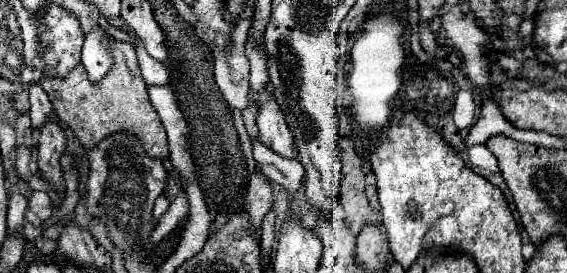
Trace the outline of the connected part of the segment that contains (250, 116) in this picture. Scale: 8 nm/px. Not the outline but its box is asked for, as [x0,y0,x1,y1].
[242,99,258,139]

